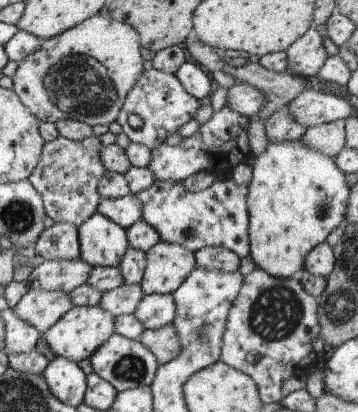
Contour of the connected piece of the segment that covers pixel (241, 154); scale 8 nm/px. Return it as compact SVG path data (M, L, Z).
M228 105L222 110L214 111L213 116L200 125L198 132L192 137L180 142L177 146L164 142L158 148L152 149L152 158L148 163L148 170L158 180L184 181L188 176L202 170L209 172L216 179L231 176L232 170L240 162L251 164L254 156L248 145L248 126L250 118L234 112Z

